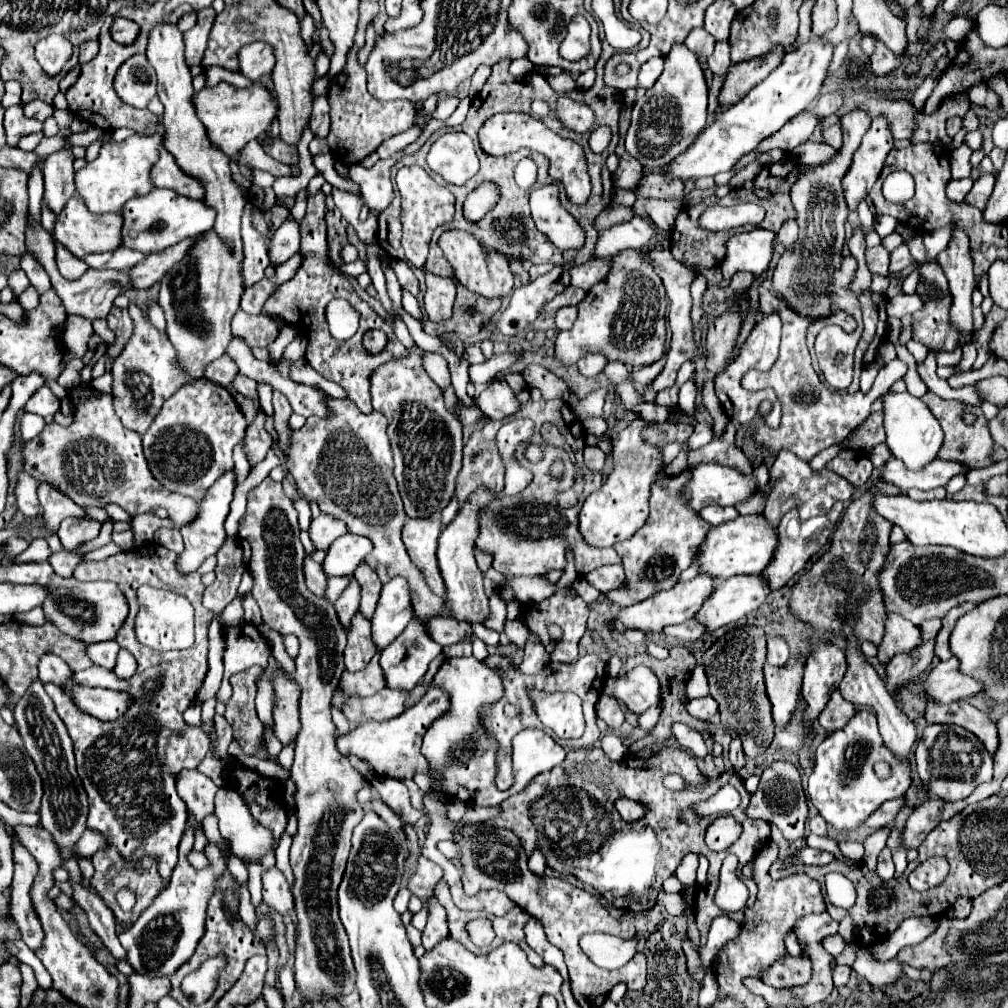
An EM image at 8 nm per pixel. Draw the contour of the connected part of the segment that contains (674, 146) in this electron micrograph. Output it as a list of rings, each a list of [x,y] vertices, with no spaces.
[[[676,44],[664,58],[664,72],[656,84],[640,96],[632,108],[632,124],[626,136],[626,150],[630,156],[640,160],[646,168],[666,168],[680,152],[696,140],[696,136],[706,126],[706,106],[708,88],[700,62],[694,52],[684,44]]]

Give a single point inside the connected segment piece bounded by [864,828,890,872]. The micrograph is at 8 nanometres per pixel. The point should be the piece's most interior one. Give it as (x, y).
(875, 842)

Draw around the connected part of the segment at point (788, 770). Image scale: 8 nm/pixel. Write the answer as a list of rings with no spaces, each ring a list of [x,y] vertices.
[[[776,760],[770,766],[764,768],[760,786],[752,794],[750,804],[746,808],[746,816],[762,818],[762,820],[766,820],[770,824],[776,824],[782,830],[782,834],[784,834],[784,838],[788,842],[796,842],[796,840],[804,838],[808,806],[806,806],[806,796],[804,796],[802,784],[800,784],[800,772],[792,762]]]

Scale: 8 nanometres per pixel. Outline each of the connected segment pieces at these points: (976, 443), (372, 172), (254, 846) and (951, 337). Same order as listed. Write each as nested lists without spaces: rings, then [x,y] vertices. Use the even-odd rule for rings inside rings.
[[[926,392],[922,396],[922,402],[930,408],[930,412],[936,416],[936,420],[940,422],[940,426],[944,430],[944,446],[940,450],[942,460],[958,460],[958,462],[968,464],[970,468],[984,468],[984,466],[992,464],[990,462],[992,446],[988,446],[992,440],[986,442],[986,436],[990,436],[988,420],[984,418],[982,410],[978,406],[968,406],[968,404],[962,404],[962,402],[948,402],[948,400],[942,400],[940,396],[932,394],[932,392]],[[964,414],[974,414],[976,416],[974,424],[966,424]]]
[[[402,152],[394,154],[388,160],[378,160],[370,170],[360,164],[350,166],[348,176],[362,186],[362,196],[366,200],[370,214],[380,214],[392,204],[394,190],[390,182],[390,168],[400,160],[400,156]]]
[[[228,788],[226,790],[218,790],[218,794],[216,794],[216,816],[220,820],[220,832],[230,842],[232,852],[246,862],[246,868],[248,868],[248,874],[250,874],[248,890],[252,894],[254,908],[258,908],[262,904],[262,872],[274,866],[274,852],[270,852],[272,838],[270,838],[268,830],[264,826],[260,826],[252,818],[252,814],[248,812],[248,806],[244,804],[242,796],[238,792],[234,792],[234,790],[228,790]],[[258,858],[262,860],[260,864],[256,864]]]
[[[928,262],[920,268],[922,280],[918,284],[918,294],[924,298],[924,308],[912,316],[914,326],[914,340],[922,342],[926,348],[938,350],[938,352],[954,352],[958,348],[958,332],[948,322],[948,310],[950,310],[950,292],[948,292],[948,280],[944,278],[944,272],[940,270],[938,262]]]

